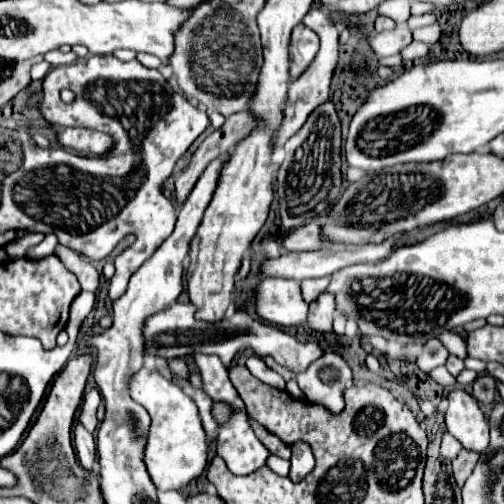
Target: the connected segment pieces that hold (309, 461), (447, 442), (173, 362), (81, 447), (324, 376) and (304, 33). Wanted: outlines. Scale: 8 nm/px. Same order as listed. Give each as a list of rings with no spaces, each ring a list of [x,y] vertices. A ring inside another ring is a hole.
[[[306,443],[292,445],[292,457],[290,457],[290,479],[300,481],[314,469],[314,455]]]
[[[448,435],[442,437],[442,449],[440,449],[442,457],[446,457],[446,459],[454,459],[454,457],[460,453],[460,449],[462,449],[462,445],[460,445],[458,439],[448,437]]]
[[[182,357],[168,359],[168,369],[170,369],[170,373],[172,373],[172,375],[176,375],[178,379],[188,379],[190,369],[188,369],[188,365],[186,365],[186,361],[184,361]]]
[[[80,423],[74,427],[74,445],[76,445],[76,453],[78,453],[78,459],[80,459],[80,465],[86,471],[98,471],[94,437]]]
[[[324,353],[306,373],[296,375],[296,381],[306,401],[324,405],[338,415],[344,409],[344,389],[352,381],[352,369],[340,353]]]
[[[298,23],[290,37],[290,79],[296,81],[318,53],[318,35],[304,23]]]

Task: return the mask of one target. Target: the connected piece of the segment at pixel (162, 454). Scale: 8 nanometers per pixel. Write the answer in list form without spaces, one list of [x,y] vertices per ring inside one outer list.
[[[142,369],[132,377],[130,395],[152,417],[144,461],[154,485],[160,491],[184,489],[192,479],[198,479],[204,473],[208,463],[206,433],[202,429],[198,407],[176,383],[148,369]]]

